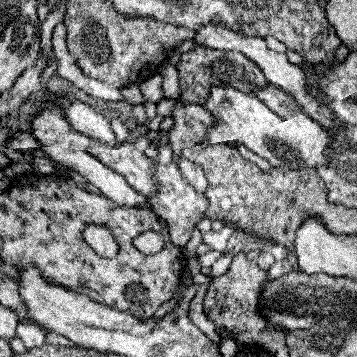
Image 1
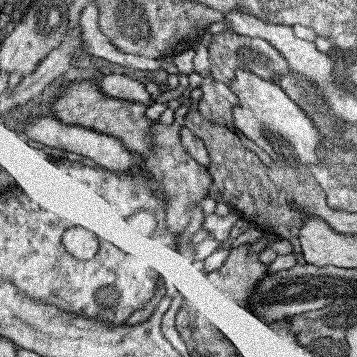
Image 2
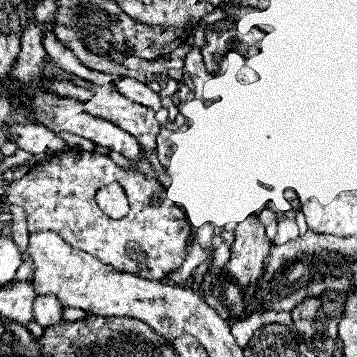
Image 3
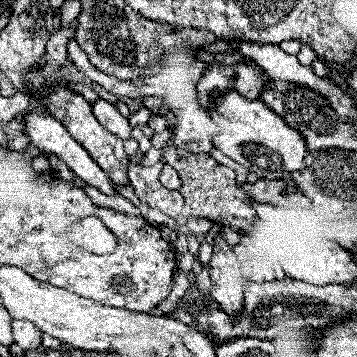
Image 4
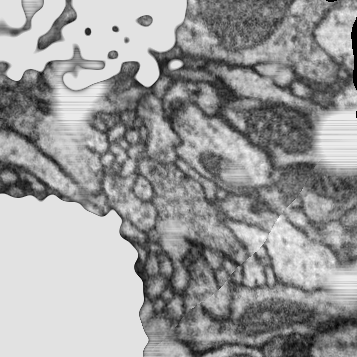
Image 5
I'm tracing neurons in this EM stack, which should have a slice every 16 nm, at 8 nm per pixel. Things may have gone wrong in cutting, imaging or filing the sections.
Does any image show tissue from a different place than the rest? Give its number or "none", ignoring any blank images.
none

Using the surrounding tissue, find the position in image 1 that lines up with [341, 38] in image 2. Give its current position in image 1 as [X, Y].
[312, 52]

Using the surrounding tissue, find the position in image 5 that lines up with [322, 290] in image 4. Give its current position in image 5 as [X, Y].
[311, 296]

